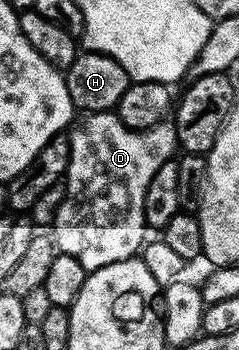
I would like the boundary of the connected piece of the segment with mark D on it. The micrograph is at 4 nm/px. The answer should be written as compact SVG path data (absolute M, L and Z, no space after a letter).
M93 111L82 118L69 131L69 165L61 209L57 209L53 224L53 238L62 254L77 257L90 273L105 265L113 265L113 261L134 259L140 254L149 235L145 221L145 192L149 189L149 181L153 181L153 173L157 173L165 161L176 158L179 138L171 121L158 123L144 131L134 131L121 122L118 114L109 111Z

